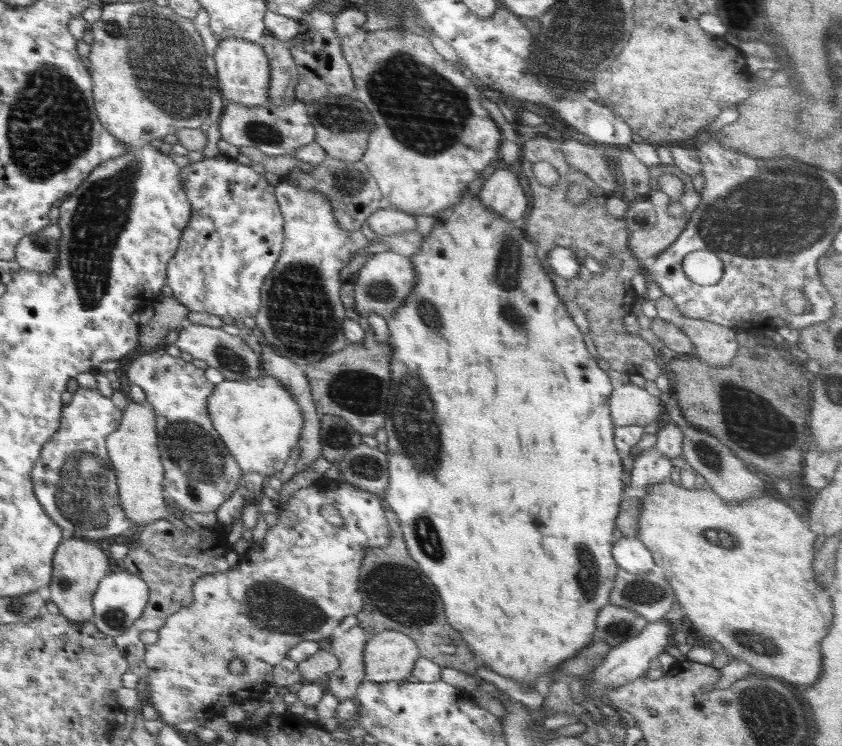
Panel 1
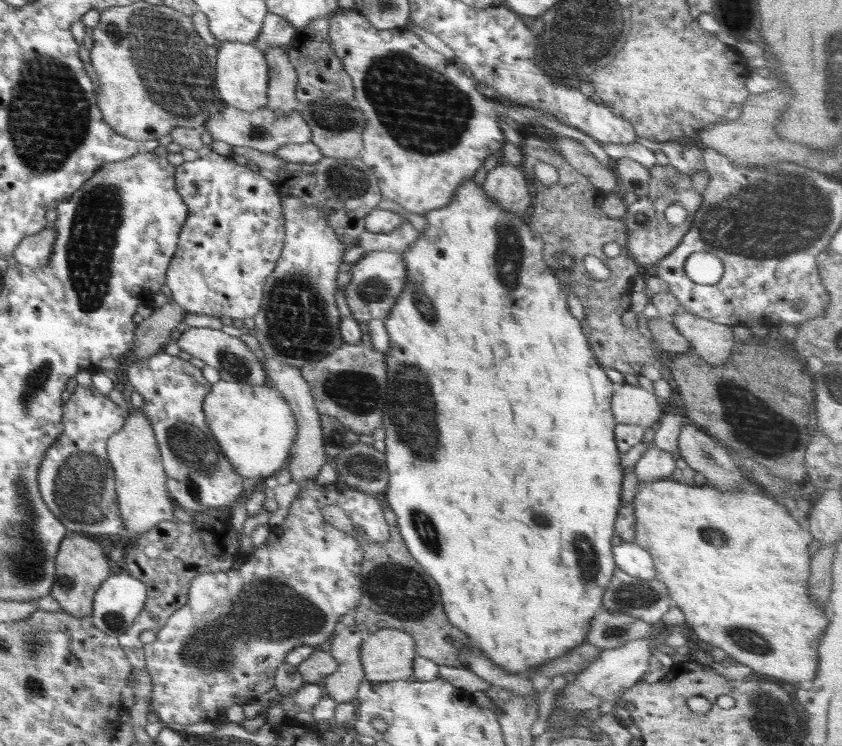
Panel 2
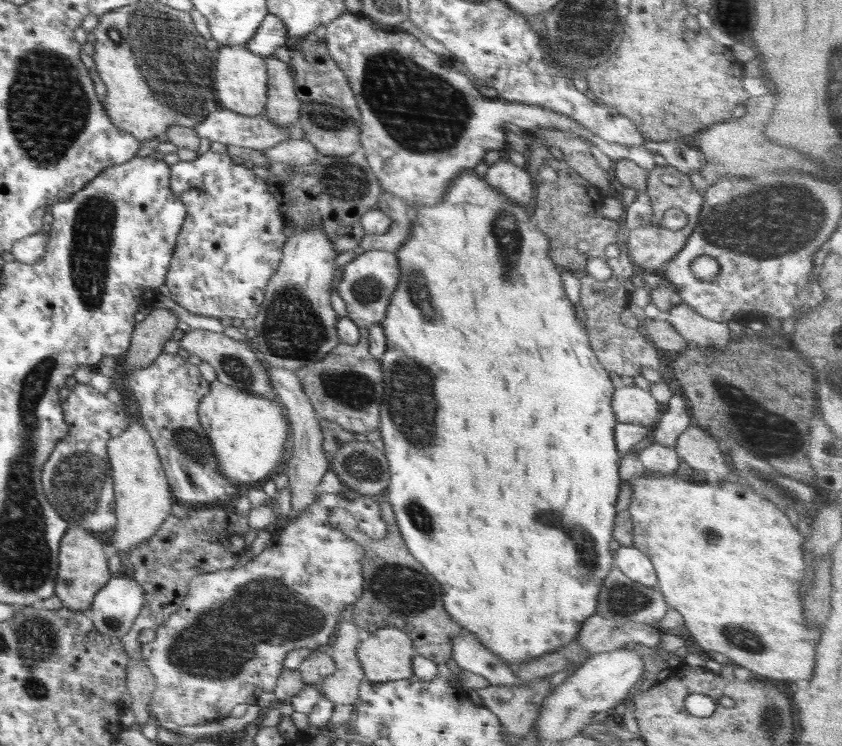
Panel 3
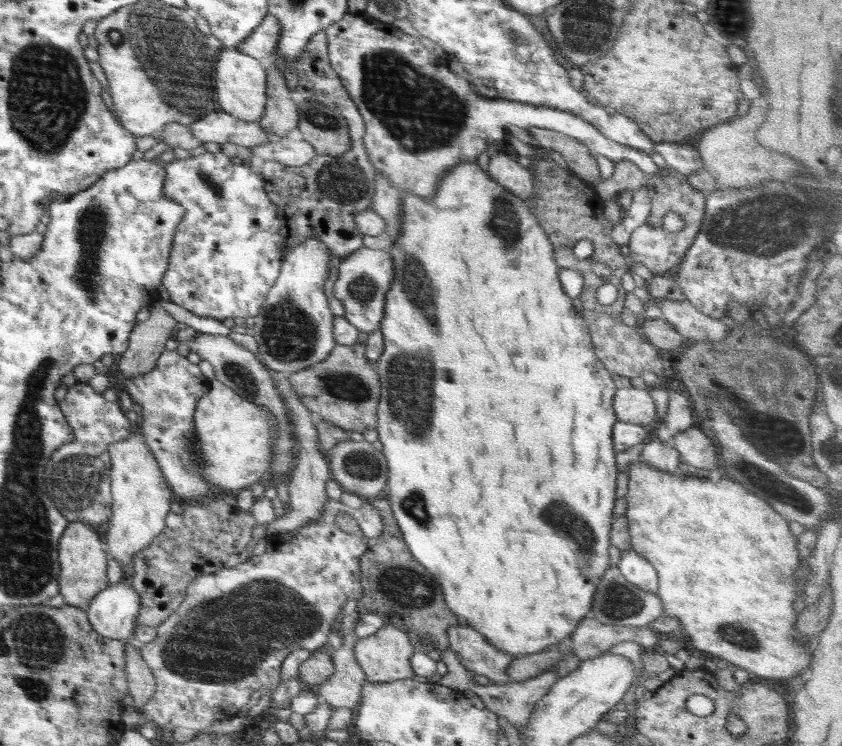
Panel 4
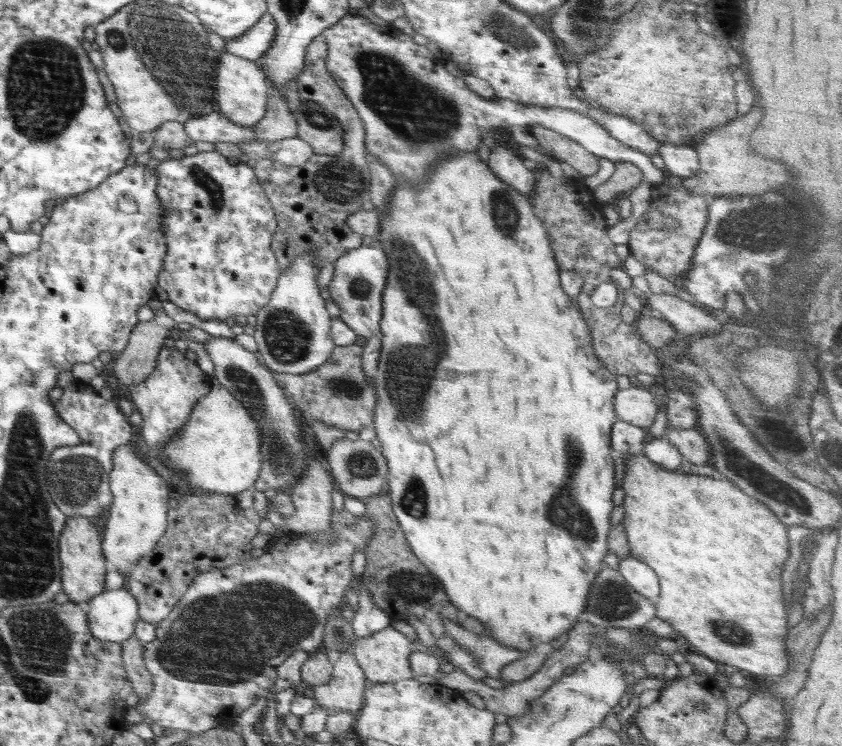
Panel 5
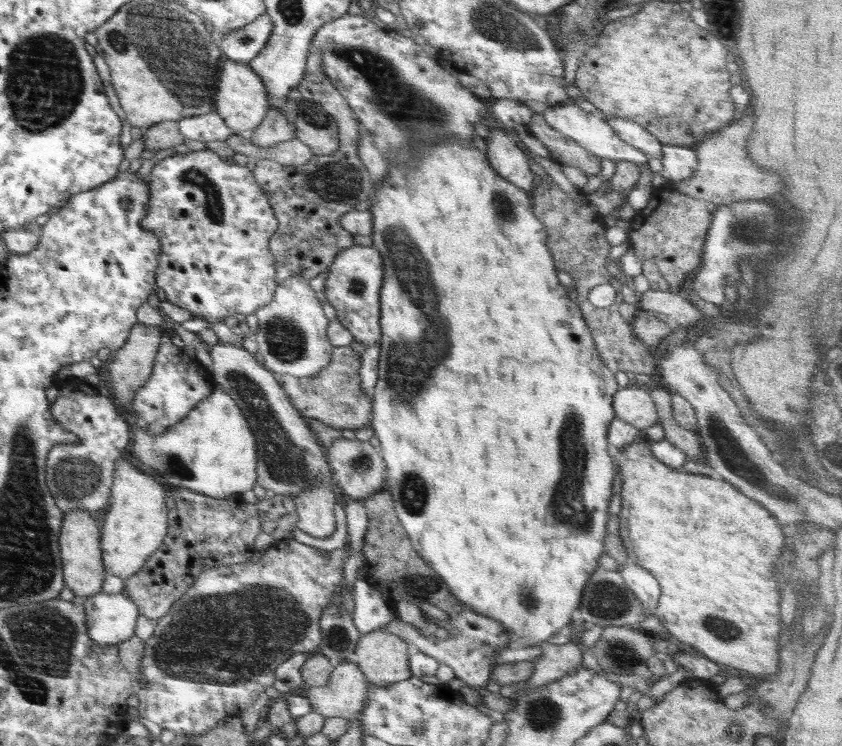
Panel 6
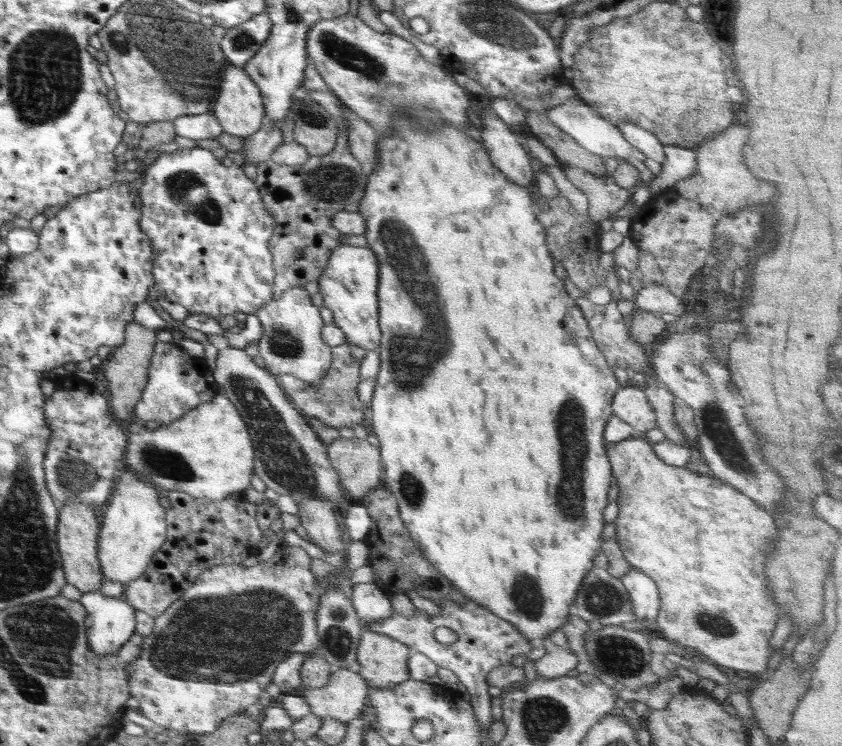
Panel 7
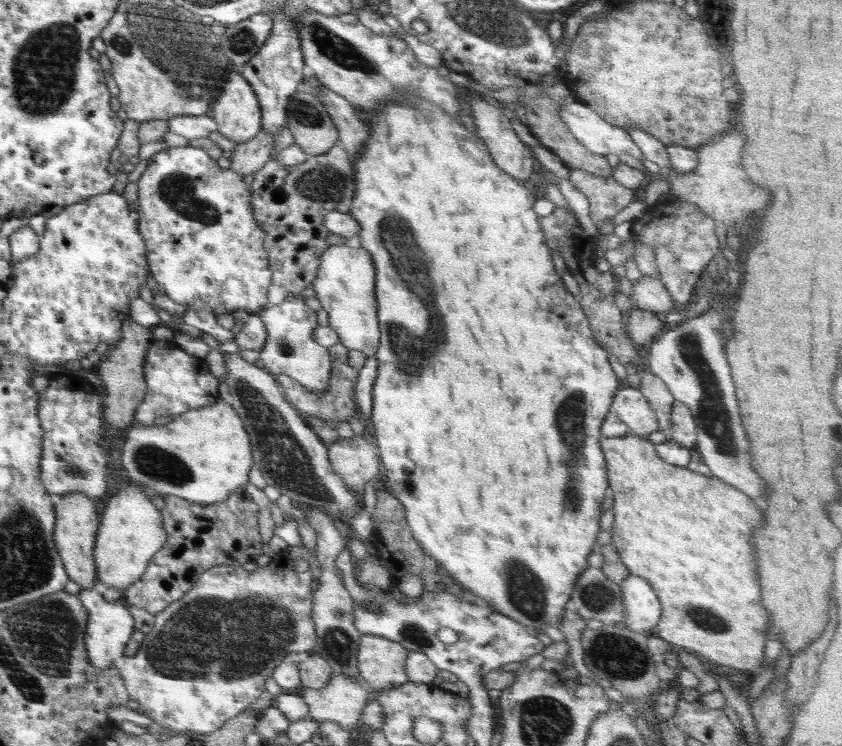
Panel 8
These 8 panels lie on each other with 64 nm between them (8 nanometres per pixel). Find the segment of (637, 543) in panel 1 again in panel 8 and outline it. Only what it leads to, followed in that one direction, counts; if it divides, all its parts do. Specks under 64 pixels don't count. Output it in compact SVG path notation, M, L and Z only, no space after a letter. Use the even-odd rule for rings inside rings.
M629 574L621 582L620 587L622 587L622 603L626 609L626 618L621 623L632 633L654 632L662 610L652 585L640 576Z

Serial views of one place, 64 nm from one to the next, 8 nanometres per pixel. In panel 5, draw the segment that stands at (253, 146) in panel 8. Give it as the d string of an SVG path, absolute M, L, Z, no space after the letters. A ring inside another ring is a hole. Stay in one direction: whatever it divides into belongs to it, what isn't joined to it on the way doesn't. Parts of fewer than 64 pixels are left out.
M269 85L268 106L264 117L254 126L258 142L274 142L297 136L297 122L282 91Z

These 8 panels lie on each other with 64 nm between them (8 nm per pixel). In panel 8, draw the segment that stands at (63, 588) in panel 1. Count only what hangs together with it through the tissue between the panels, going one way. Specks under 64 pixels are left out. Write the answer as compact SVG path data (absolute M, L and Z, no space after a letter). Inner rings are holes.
M67 494L60 496L56 504L55 540L59 555L63 556L67 575L80 585L80 588L93 588L98 577L98 566L95 564L95 544L98 542L100 522L90 496L84 494Z

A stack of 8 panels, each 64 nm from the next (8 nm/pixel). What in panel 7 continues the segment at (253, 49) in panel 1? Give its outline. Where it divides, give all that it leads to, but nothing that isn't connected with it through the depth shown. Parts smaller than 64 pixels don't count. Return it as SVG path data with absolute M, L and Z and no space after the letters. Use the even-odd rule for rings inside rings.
M230 63L223 70L222 84L217 94L216 102L212 104L212 113L218 117L220 127L229 135L239 136L244 139L254 134L261 126L264 114L264 101L258 85L252 81L242 67Z

